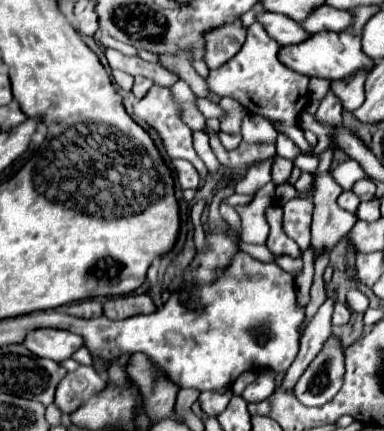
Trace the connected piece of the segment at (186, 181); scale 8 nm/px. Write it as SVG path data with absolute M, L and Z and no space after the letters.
M173 160L173 164L175 164L175 168L177 168L177 182L181 184L183 190L187 190L187 188L197 188L197 186L199 186L201 176L199 176L199 172L193 168L191 162L187 162L187 160Z

